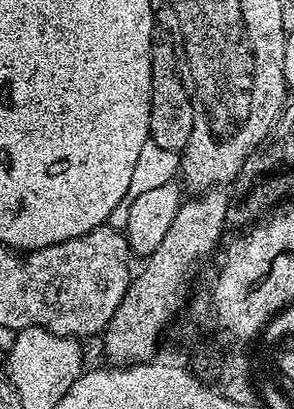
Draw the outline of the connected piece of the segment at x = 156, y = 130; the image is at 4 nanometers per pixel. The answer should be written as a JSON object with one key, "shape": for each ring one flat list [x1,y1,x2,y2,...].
{"shape":[[159,26,152,29,150,82,152,83,152,101,150,102,148,134,151,143,157,144,162,150,183,153,185,146,190,142,190,130,194,130,194,106,180,77,180,67,172,36,166,29]]}

